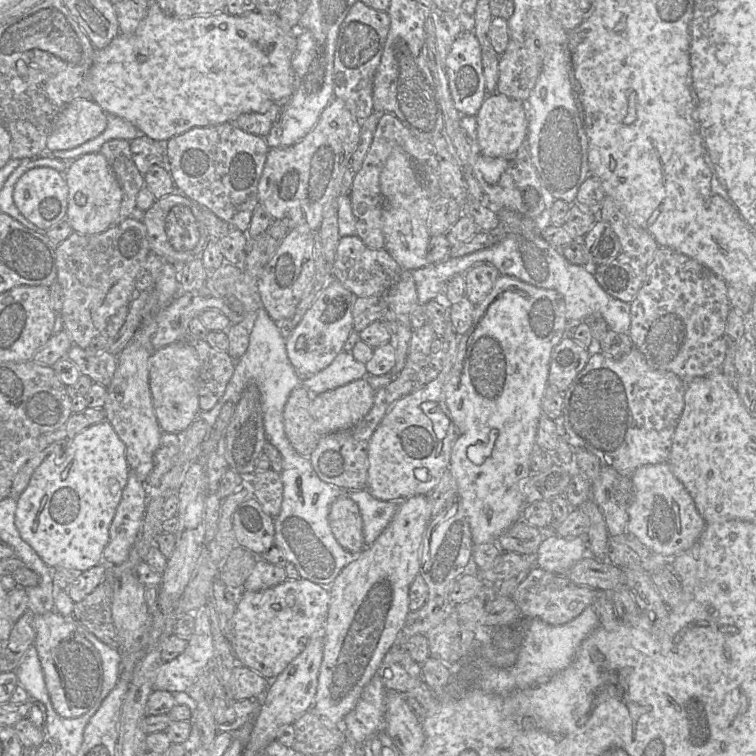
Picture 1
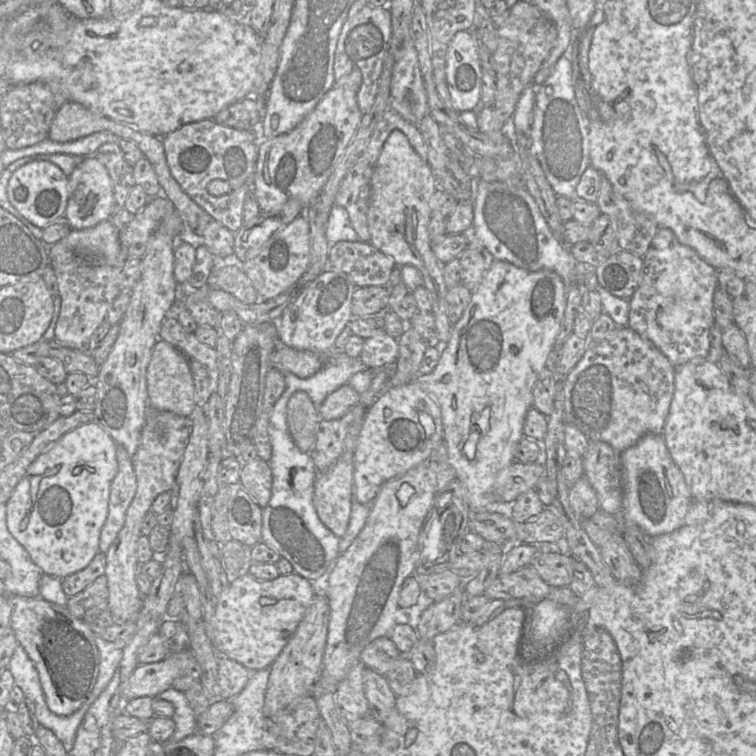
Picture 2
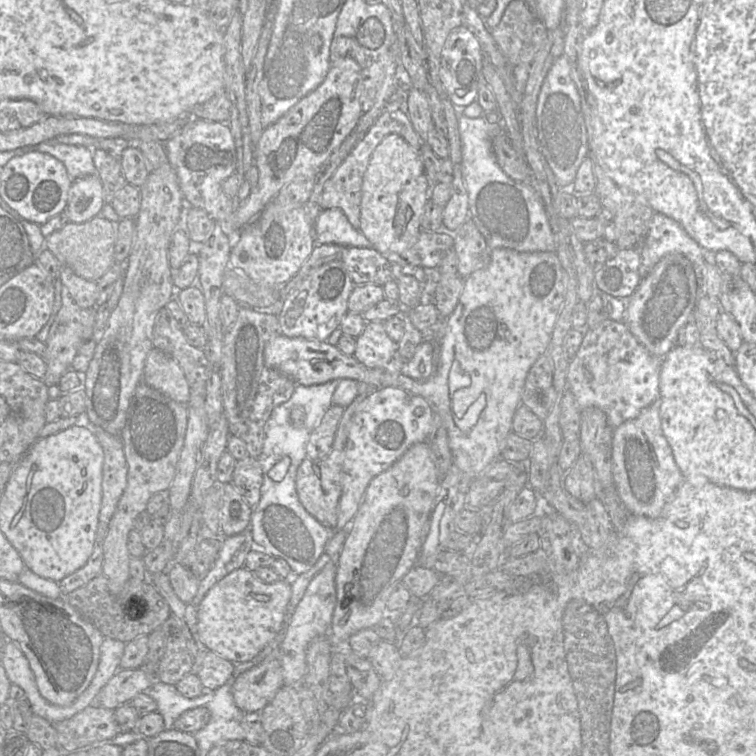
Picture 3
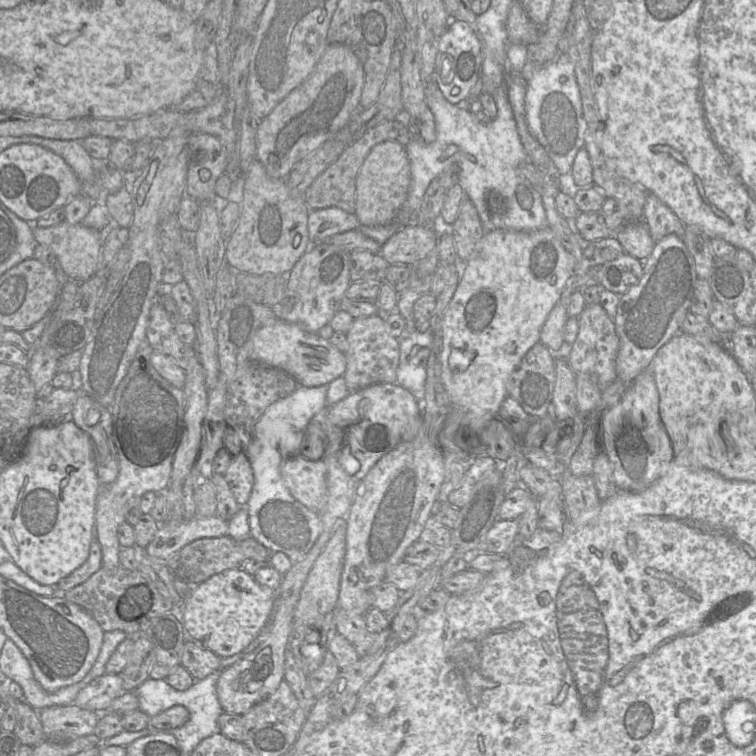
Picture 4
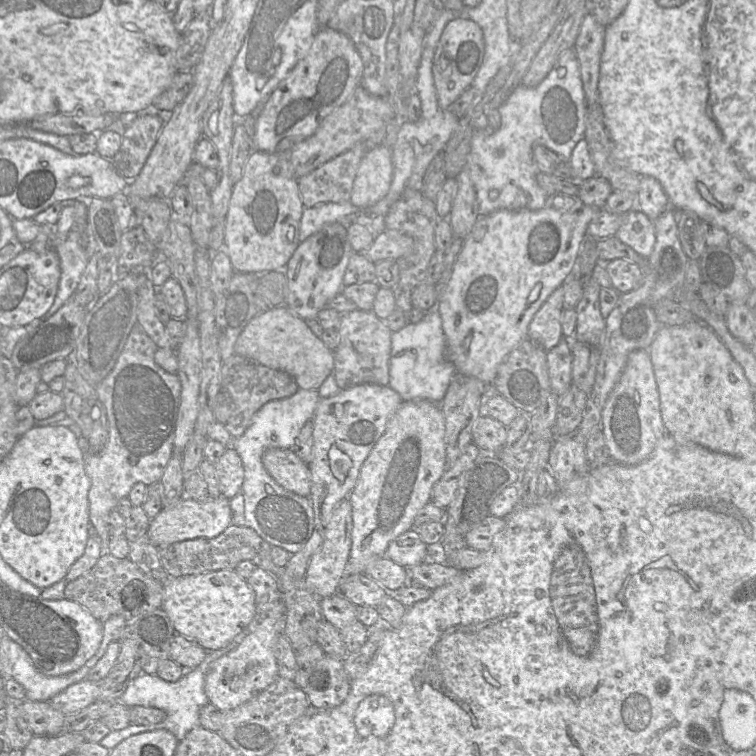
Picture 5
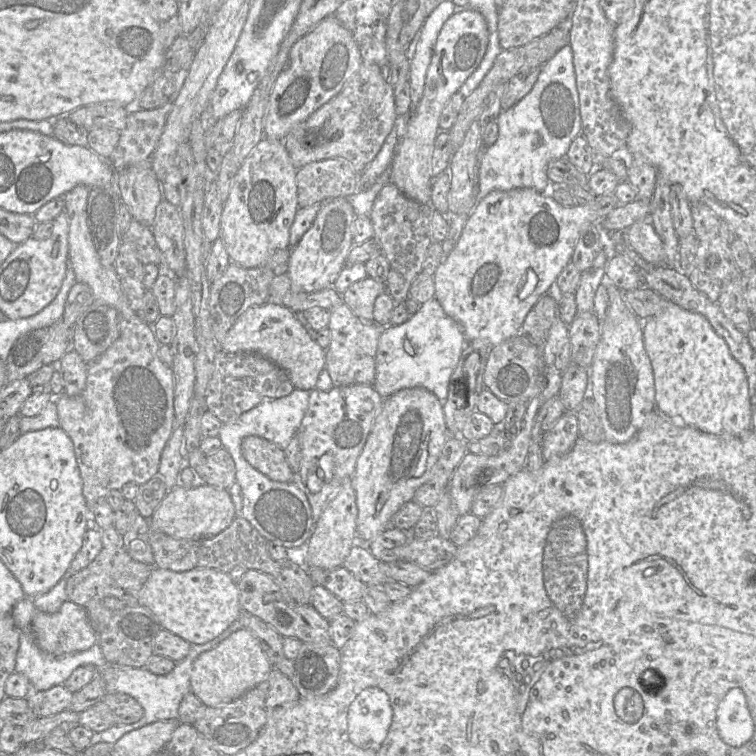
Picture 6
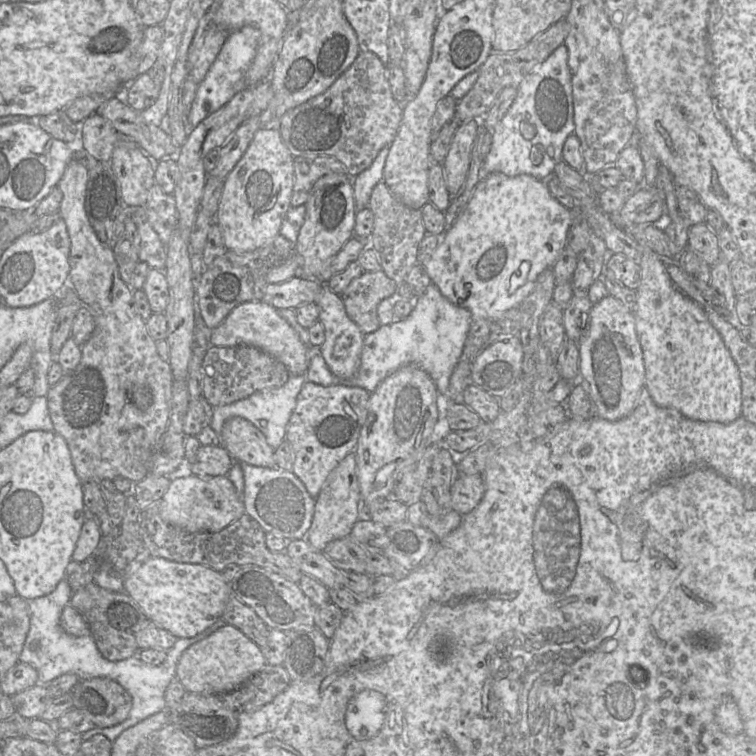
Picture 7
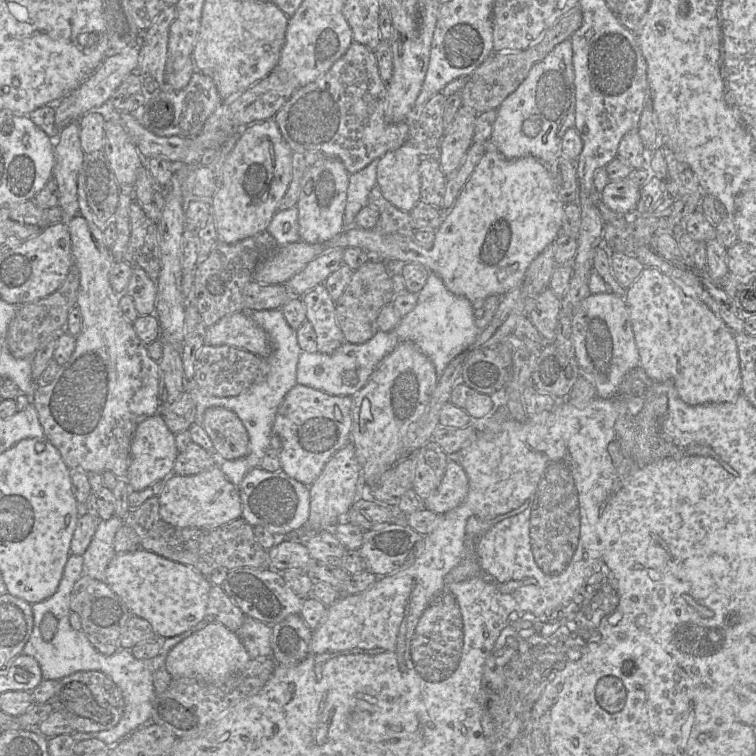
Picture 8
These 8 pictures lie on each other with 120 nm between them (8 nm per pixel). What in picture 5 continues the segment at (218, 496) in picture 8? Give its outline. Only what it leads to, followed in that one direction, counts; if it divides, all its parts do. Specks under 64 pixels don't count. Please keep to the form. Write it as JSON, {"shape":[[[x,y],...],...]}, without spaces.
{"shape":[[[184,497],[172,508],[164,508],[151,519],[148,537],[157,548],[199,537],[214,538],[221,534],[232,523],[229,500],[225,497],[212,498],[208,502],[199,503]]]}

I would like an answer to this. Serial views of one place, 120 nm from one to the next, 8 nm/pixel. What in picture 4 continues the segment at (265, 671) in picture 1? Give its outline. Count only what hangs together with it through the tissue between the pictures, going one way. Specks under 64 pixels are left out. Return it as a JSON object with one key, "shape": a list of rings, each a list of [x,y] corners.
{"shape":[[[232,568],[212,575],[207,580],[189,586],[189,595],[181,605],[181,624],[184,631],[200,647],[208,649],[220,658],[227,658],[243,651],[267,625],[273,613],[276,591],[261,585],[241,568]]]}

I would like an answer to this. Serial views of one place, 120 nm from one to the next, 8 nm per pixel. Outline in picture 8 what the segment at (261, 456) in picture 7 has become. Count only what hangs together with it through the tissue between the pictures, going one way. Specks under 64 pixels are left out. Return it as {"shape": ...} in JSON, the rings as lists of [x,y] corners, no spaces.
{"shape":[[[210,407],[204,412],[202,427],[219,459],[234,460],[248,454],[249,436],[235,412],[223,407]]]}

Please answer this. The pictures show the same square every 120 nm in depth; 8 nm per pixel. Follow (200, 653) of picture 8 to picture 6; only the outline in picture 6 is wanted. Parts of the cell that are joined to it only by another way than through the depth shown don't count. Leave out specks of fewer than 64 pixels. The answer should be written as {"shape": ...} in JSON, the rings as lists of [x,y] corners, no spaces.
{"shape":[[[241,628],[214,649],[201,653],[190,672],[191,692],[208,707],[228,704],[264,681],[272,664],[263,652],[259,640],[248,629]]]}

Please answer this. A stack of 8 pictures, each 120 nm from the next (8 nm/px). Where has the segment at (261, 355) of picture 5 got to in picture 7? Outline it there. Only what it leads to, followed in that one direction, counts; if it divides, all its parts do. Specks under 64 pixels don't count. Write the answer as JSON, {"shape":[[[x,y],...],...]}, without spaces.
{"shape":[[[263,301],[245,302],[235,307],[210,335],[211,346],[256,347],[281,362],[290,375],[305,375],[310,362],[310,348],[305,346],[297,332],[281,317],[278,310]]]}

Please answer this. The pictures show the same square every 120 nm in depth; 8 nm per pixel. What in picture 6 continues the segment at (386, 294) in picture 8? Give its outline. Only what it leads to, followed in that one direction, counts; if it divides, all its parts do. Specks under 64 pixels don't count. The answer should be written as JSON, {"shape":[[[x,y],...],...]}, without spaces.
{"shape":[[[368,276],[351,284],[342,294],[342,299],[361,320],[374,322],[375,300],[385,291],[386,283],[377,282]]]}

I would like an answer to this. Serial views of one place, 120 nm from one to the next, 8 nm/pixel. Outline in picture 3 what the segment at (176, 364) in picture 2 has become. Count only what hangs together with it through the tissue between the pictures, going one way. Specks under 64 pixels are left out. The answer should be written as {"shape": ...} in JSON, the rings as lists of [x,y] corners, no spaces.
{"shape":[[[153,348],[147,356],[143,381],[166,397],[187,405],[190,387],[177,361],[165,352]]]}

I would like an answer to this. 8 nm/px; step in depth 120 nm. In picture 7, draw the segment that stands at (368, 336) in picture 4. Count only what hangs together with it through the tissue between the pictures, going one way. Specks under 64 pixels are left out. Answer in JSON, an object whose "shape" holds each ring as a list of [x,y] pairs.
{"shape":[[[328,285],[322,288],[315,304],[319,311],[319,321],[325,329],[325,341],[319,348],[320,352],[329,370],[341,381],[346,382],[357,373],[360,367],[365,335],[348,317],[341,296],[330,290]]]}

